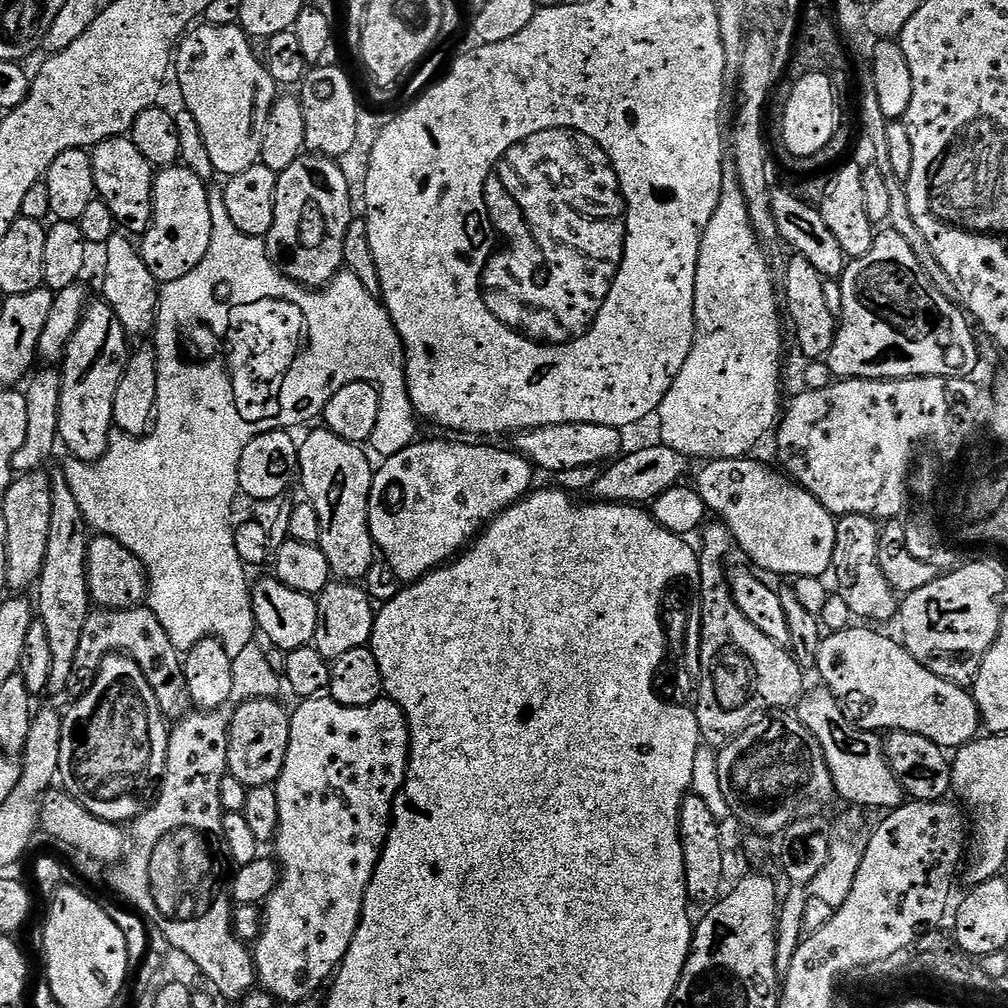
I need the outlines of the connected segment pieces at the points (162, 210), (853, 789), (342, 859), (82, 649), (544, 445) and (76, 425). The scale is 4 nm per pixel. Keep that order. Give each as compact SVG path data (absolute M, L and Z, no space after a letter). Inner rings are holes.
M181 166L159 169L152 182L152 224L143 233L138 247L146 262L146 270L154 274L161 285L174 282L190 274L206 250L210 250L210 202L209 185L196 172Z
M819 690L809 691L798 705L798 718L818 738L832 775L832 787L835 795L840 796L857 809L884 808L891 810L905 803L906 793L894 770L888 765L884 753L884 741L877 733L867 732L843 712L841 701L831 692Z
M304 698L299 701L296 712L290 716L290 746L286 750L286 762L282 766L282 774L275 782L278 794L278 830L274 841L275 859L282 871L279 873L279 884L266 901L262 912L262 931L254 941L254 959L258 984L264 992L277 1001L299 1005L301 1000L313 999L316 991L333 979L334 973L339 969L340 963L348 952L350 942L360 925L360 915L364 905L364 895L370 886L370 878L380 860L380 851L388 839L388 830L392 818L392 804L396 795L404 786L404 776L408 772L408 720L399 704L387 698L375 700L370 706L361 708L343 708L339 702L331 698Z
M147 606L133 608L103 608L97 607L89 611L86 618L86 626L82 626L82 638L78 642L78 655L74 657L73 677L77 681L91 682L96 679L96 670L100 663L110 655L123 654L131 658L142 670L146 682L150 682L150 690L154 690L154 698L158 698L158 706L165 717L176 716L184 707L189 707L188 687L186 686L186 674L184 673L184 656L170 642L170 634L162 630L162 622L148 609Z
M559 424L545 428L531 428L515 437L515 451L525 457L542 473L555 474L574 470L574 466L601 466L617 459L623 453L622 434L619 428L597 424Z
M96 298L84 309L84 319L76 328L62 361L62 398L58 414L59 443L69 448L78 460L101 460L108 449L114 425L114 394L122 381L130 357L130 337L124 331L118 314L102 298Z

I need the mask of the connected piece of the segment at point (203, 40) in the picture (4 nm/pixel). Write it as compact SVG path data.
M201 23L199 26L193 27L191 31L187 33L181 39L175 53L174 63L178 70L178 79L182 84L182 93L185 99L185 106L187 108L187 115L192 116L192 120L196 123L196 128L200 131L200 140L204 143L204 152L208 155L208 160L212 163L212 168L216 172L221 172L224 178L233 176L234 174L242 174L242 170L250 170L250 166L260 163L260 151L262 150L262 138L264 137L264 131L266 130L266 122L268 121L268 115L272 109L272 103L278 99L278 86L270 78L270 74L264 69L264 61L256 52L252 49L253 41L250 39L247 32L239 26L214 26L213 24Z

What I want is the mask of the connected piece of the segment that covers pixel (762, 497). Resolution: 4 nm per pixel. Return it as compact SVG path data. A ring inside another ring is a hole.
M754 457L738 459L716 459L707 461L694 486L704 505L717 516L731 531L735 545L755 563L759 571L780 576L825 577L831 571L836 546L837 519L800 484L779 469L754 460Z

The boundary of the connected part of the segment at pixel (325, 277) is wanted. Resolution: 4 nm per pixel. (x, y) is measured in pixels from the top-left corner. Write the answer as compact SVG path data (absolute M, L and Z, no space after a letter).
M305 154L276 178L274 226L266 237L268 257L295 284L323 289L344 268L346 230L354 218L348 176L330 156Z

